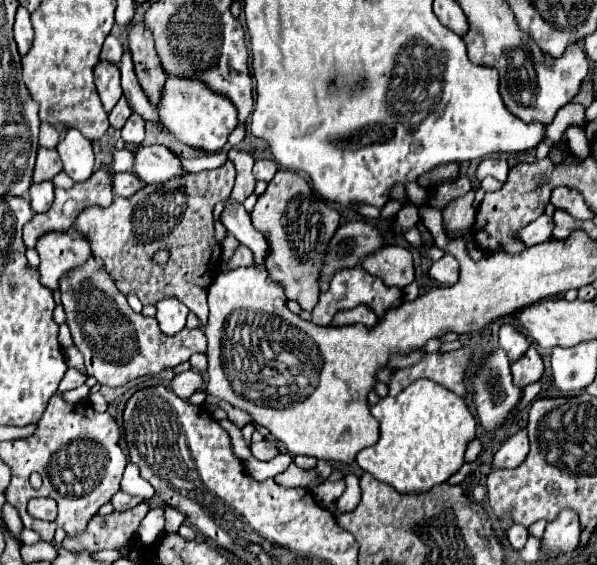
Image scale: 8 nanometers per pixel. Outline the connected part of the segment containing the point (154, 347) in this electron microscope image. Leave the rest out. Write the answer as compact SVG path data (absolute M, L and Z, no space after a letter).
M90 258L84 266L66 274L60 280L60 292L62 292L62 306L68 316L66 324L70 326L70 332L74 336L74 346L82 352L86 360L86 372L104 386L122 386L138 376L156 376L164 368L174 368L180 362L186 362L194 352L206 352L206 338L200 328L192 330L184 328L178 334L168 336L160 330L156 318L146 318L142 314L136 314L128 306L126 296L112 282L112 276L102 266L98 266L94 258Z

